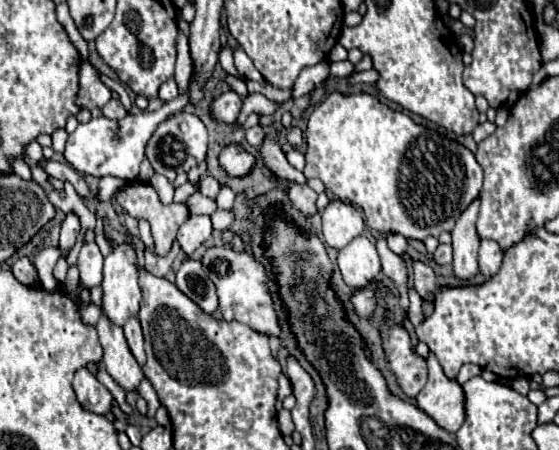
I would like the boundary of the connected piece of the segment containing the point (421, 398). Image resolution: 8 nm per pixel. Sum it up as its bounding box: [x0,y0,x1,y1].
[415,353,465,433]

